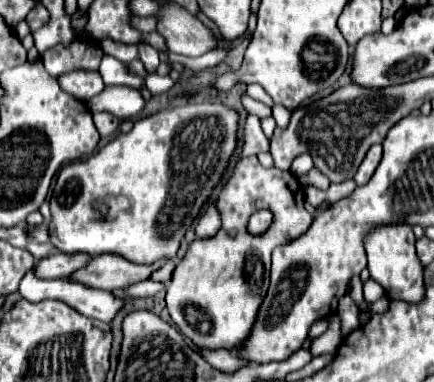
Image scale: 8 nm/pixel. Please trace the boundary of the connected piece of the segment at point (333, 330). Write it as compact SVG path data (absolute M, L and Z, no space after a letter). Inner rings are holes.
M332 318L332 324L328 328L328 332L324 332L322 336L310 340L310 352L312 356L318 356L318 354L324 354L324 352L330 352L334 354L338 350L342 342L342 336L340 336L340 318Z

